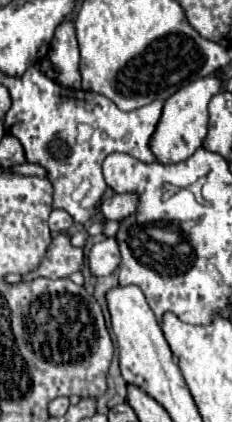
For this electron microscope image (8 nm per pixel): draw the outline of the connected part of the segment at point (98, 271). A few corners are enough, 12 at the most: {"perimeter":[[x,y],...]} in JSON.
{"perimeter":[[114,238],[96,242],[88,252],[92,276],[108,276],[120,264]]}

